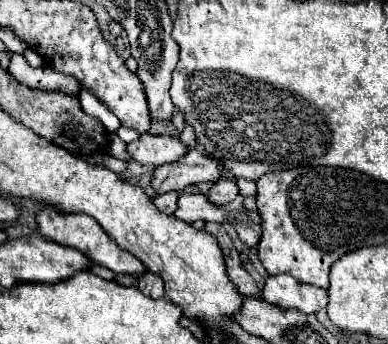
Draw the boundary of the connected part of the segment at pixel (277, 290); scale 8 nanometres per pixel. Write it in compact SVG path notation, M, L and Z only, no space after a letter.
M288 274L268 276L262 298L278 308L296 308L304 314L316 314L328 304L328 292L312 284L302 284Z

